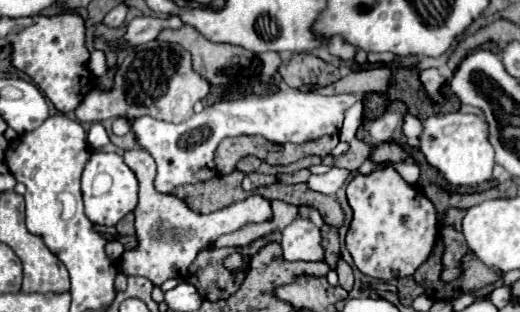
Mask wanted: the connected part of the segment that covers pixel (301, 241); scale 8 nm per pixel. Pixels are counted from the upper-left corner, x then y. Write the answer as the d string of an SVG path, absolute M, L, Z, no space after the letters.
M304 218L304 228L290 224L288 234L284 234L284 238L288 236L292 238L292 254L286 256L284 252L282 256L286 260L324 260L324 250L320 246L320 228L316 228L310 220Z

